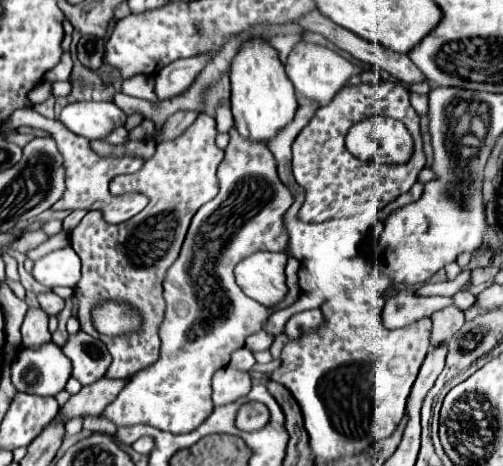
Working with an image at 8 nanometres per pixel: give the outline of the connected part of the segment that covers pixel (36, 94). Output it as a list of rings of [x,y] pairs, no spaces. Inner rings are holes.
[[[40,82],[34,90],[30,90],[30,94],[28,94],[28,100],[32,102],[32,104],[38,104],[38,102],[44,102],[48,96],[52,94],[52,88],[50,88],[50,84],[48,82]]]

